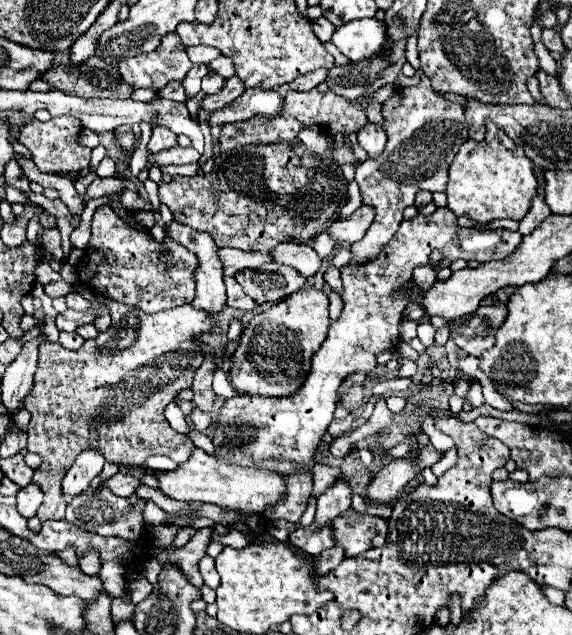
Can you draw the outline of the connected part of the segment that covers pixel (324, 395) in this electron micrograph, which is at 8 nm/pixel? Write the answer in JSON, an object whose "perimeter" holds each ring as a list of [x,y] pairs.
{"perimeter":[[[437,208],[431,216],[415,216],[411,220],[403,220],[393,240],[383,246],[383,250],[375,260],[371,260],[371,264],[345,264],[341,268],[341,316],[331,324],[327,340],[321,344],[319,352],[315,352],[313,366],[303,388],[285,398],[241,394],[227,400],[221,408],[221,416],[215,426],[223,430],[225,444],[231,444],[231,454],[235,446],[235,456],[231,456],[235,458],[235,464],[243,468],[259,468],[257,464],[261,460],[287,460],[299,466],[299,472],[283,474],[287,492],[281,500],[265,508],[261,514],[239,512],[239,518],[255,516],[265,522],[283,518],[287,522],[299,524],[311,492],[311,468],[315,464],[313,456],[323,434],[327,432],[327,426],[333,420],[339,382],[357,370],[375,370],[377,354],[393,350],[397,346],[397,326],[403,318],[403,308],[407,306],[407,300],[395,300],[391,298],[391,294],[411,282],[415,266],[429,264],[429,256],[433,250],[439,250],[443,254],[443,262],[453,262],[457,258],[477,262],[503,260],[517,248],[521,238],[523,236],[519,232],[511,230],[503,230],[501,234],[501,230],[459,228],[455,224],[455,214],[449,208]]]}

